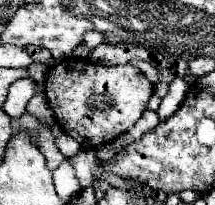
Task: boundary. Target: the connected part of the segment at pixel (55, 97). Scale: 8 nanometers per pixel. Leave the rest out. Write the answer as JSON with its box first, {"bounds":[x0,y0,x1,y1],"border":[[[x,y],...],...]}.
{"bounds":[46,57,152,149],"border":[[[68,57],[52,65],[46,75],[46,97],[56,123],[66,135],[74,137],[82,149],[98,149],[128,131],[144,113],[152,93],[152,83],[130,63],[106,67],[78,57]]]}

